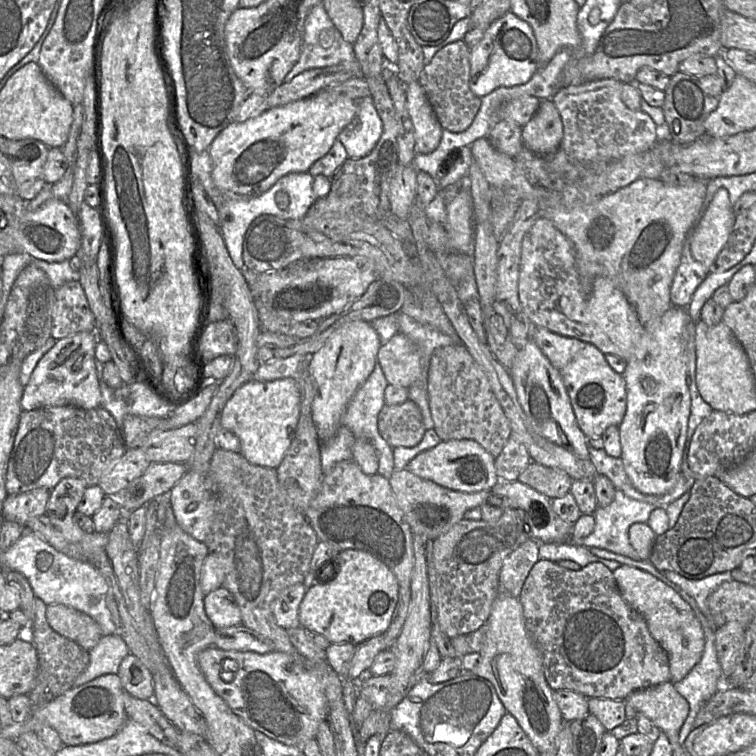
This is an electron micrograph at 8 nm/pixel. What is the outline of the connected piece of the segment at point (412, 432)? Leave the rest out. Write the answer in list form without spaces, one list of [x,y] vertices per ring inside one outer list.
[[[407,400],[398,405],[384,405],[378,415],[378,430],[392,447],[414,447],[426,428],[420,408]]]

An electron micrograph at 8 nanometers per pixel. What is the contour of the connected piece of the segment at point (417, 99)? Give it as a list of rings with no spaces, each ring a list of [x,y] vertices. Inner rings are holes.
[[[419,82],[406,85],[406,98],[414,127],[415,153],[432,153],[440,143],[443,129]]]

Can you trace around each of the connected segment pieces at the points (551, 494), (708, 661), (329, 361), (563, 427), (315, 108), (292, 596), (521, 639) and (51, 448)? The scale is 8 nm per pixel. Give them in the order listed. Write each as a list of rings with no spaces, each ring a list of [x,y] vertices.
[[[531,462],[518,476],[520,482],[549,498],[559,498],[570,492],[573,479],[565,471]]]
[[[676,584],[674,588],[691,606],[701,623],[705,636],[705,646],[700,661],[682,680],[674,683],[675,689],[685,698],[690,708],[679,734],[679,741],[684,746],[687,735],[695,727],[694,720],[701,706],[724,686],[724,680],[715,648],[715,634],[709,622],[690,595]]]
[[[353,321],[337,329],[312,355],[310,372],[315,380],[312,420],[321,441],[330,439],[340,428],[350,400],[372,373],[382,343],[371,322]]]
[[[531,338],[517,354],[509,373],[518,400],[533,428],[548,440],[571,451],[579,459],[588,459],[588,437],[577,423],[563,378]]]
[[[322,90],[310,97],[270,108],[244,122],[231,123],[218,134],[208,148],[213,162],[214,184],[231,198],[249,199],[266,192],[278,179],[287,174],[307,172],[317,160],[327,154],[341,131],[355,119],[357,101],[341,94]]]
[[[297,583],[283,590],[272,602],[271,608],[276,623],[284,628],[301,627],[299,623],[299,606],[306,594],[303,583]]]
[[[501,590],[493,603],[490,616],[485,625],[484,642],[479,652],[482,657],[481,662],[472,670],[463,668],[458,676],[476,674],[489,680],[495,687],[506,711],[515,717],[538,752],[543,753],[550,748],[565,722],[555,700],[554,690],[546,681],[543,672],[542,654],[529,637],[525,628],[520,599],[510,596]]]
[[[46,406],[36,410],[23,411],[20,414],[19,424],[15,435],[13,448],[7,464],[5,488],[8,495],[16,495],[37,488],[52,490],[63,478],[74,477],[85,481],[88,487],[97,485],[102,475],[126,452],[127,448],[123,441],[122,432],[119,430],[113,416],[104,408],[82,409],[74,406]]]

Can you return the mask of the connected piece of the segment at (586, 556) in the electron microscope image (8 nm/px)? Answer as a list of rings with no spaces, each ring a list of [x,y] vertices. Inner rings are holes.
[[[569,541],[560,543],[540,543],[539,556],[540,558],[551,560],[556,563],[562,559],[572,560],[581,567],[593,562],[600,562],[611,571],[614,571],[621,565],[618,561],[597,557],[590,551],[590,548]]]

